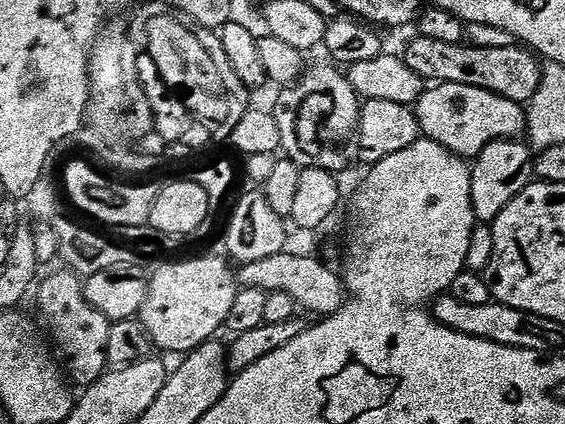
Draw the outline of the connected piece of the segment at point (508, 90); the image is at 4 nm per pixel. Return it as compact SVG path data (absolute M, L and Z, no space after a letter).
M420 34L414 37L406 46L405 52L403 51L403 59L405 64L426 82L475 86L479 90L499 94L499 98L507 98L522 106L528 105L528 100L529 103L536 101L543 64L530 49L515 44L498 48L474 48L468 42L435 42L435 38Z

